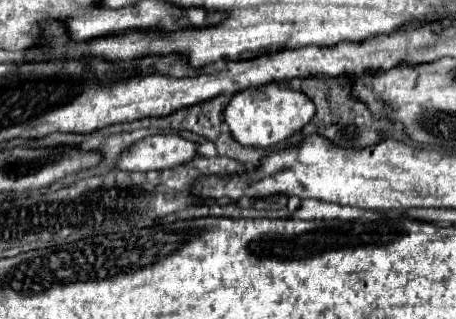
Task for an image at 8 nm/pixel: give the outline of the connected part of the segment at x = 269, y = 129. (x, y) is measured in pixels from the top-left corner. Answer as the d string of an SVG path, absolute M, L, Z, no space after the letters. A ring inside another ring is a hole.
M267 83L263 87L235 93L223 111L223 119L229 125L231 137L237 143L253 145L253 147L273 147L289 139L303 125L307 125L313 117L313 111L315 111L313 101L305 93L293 91L287 85Z

